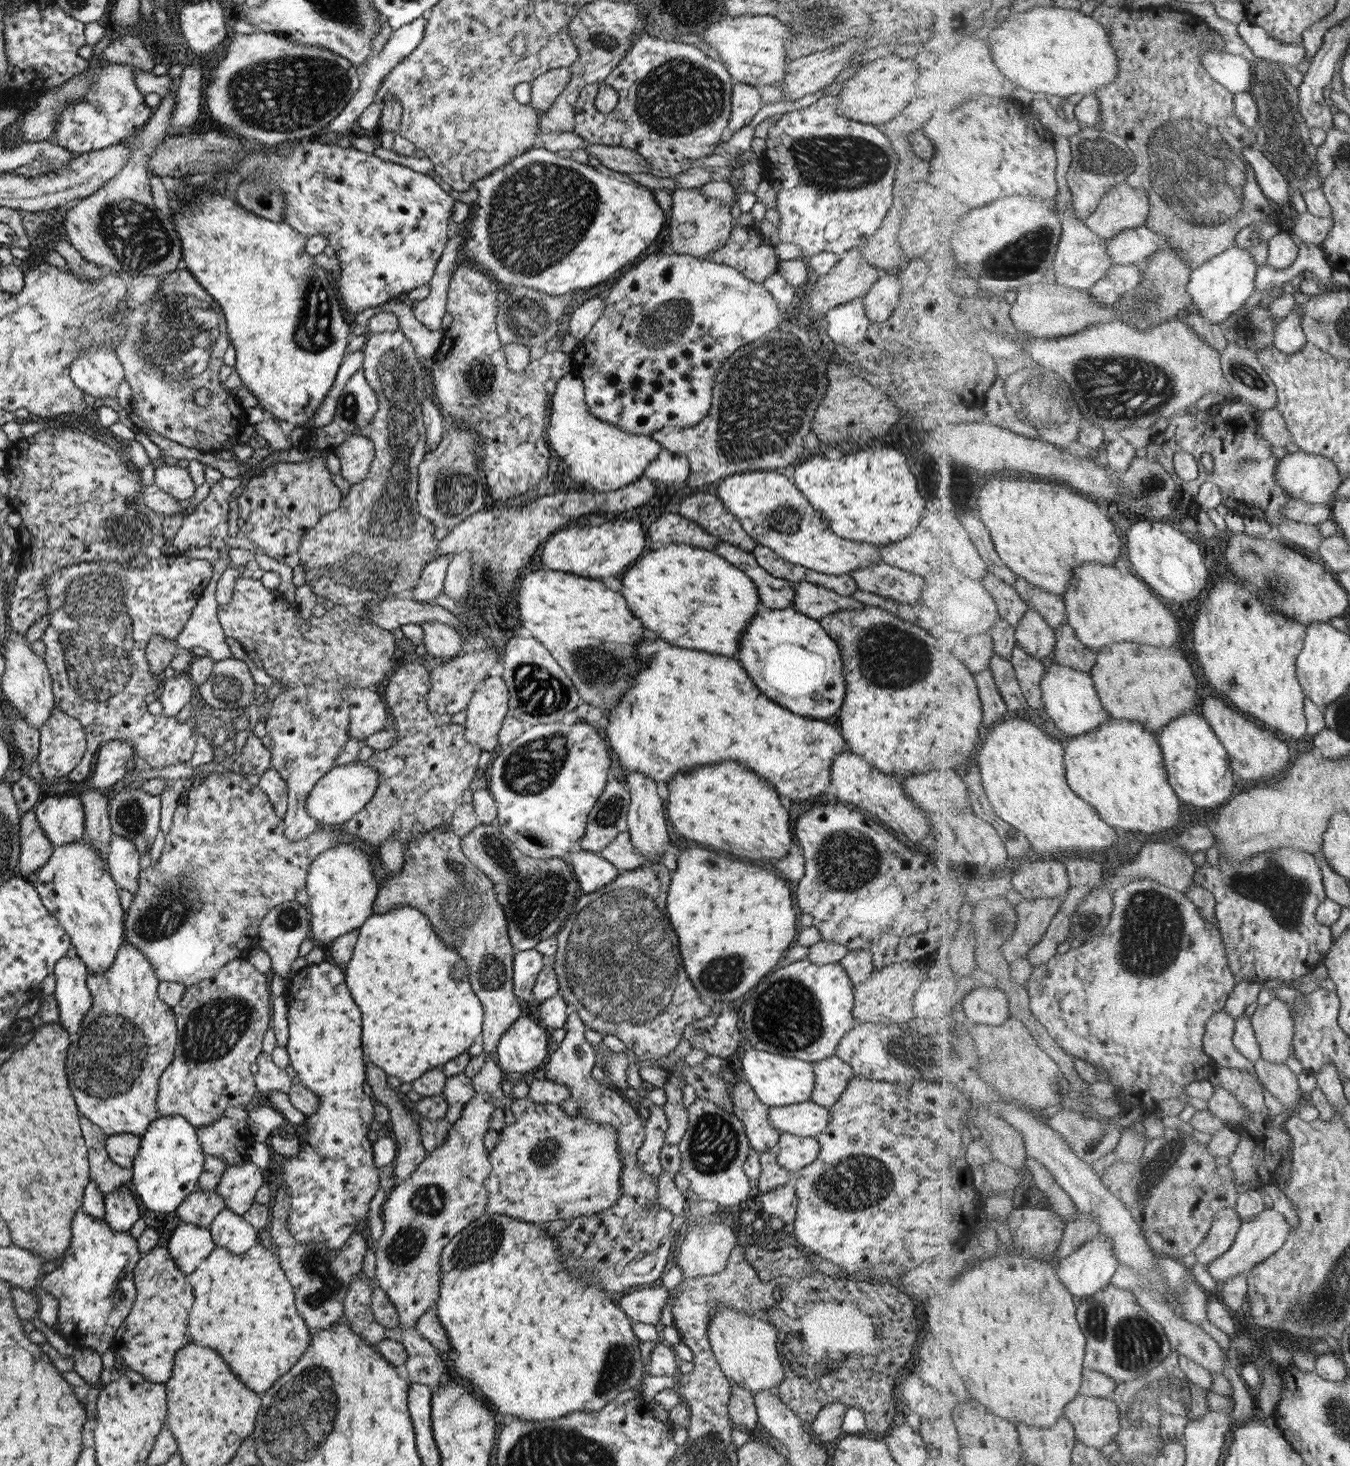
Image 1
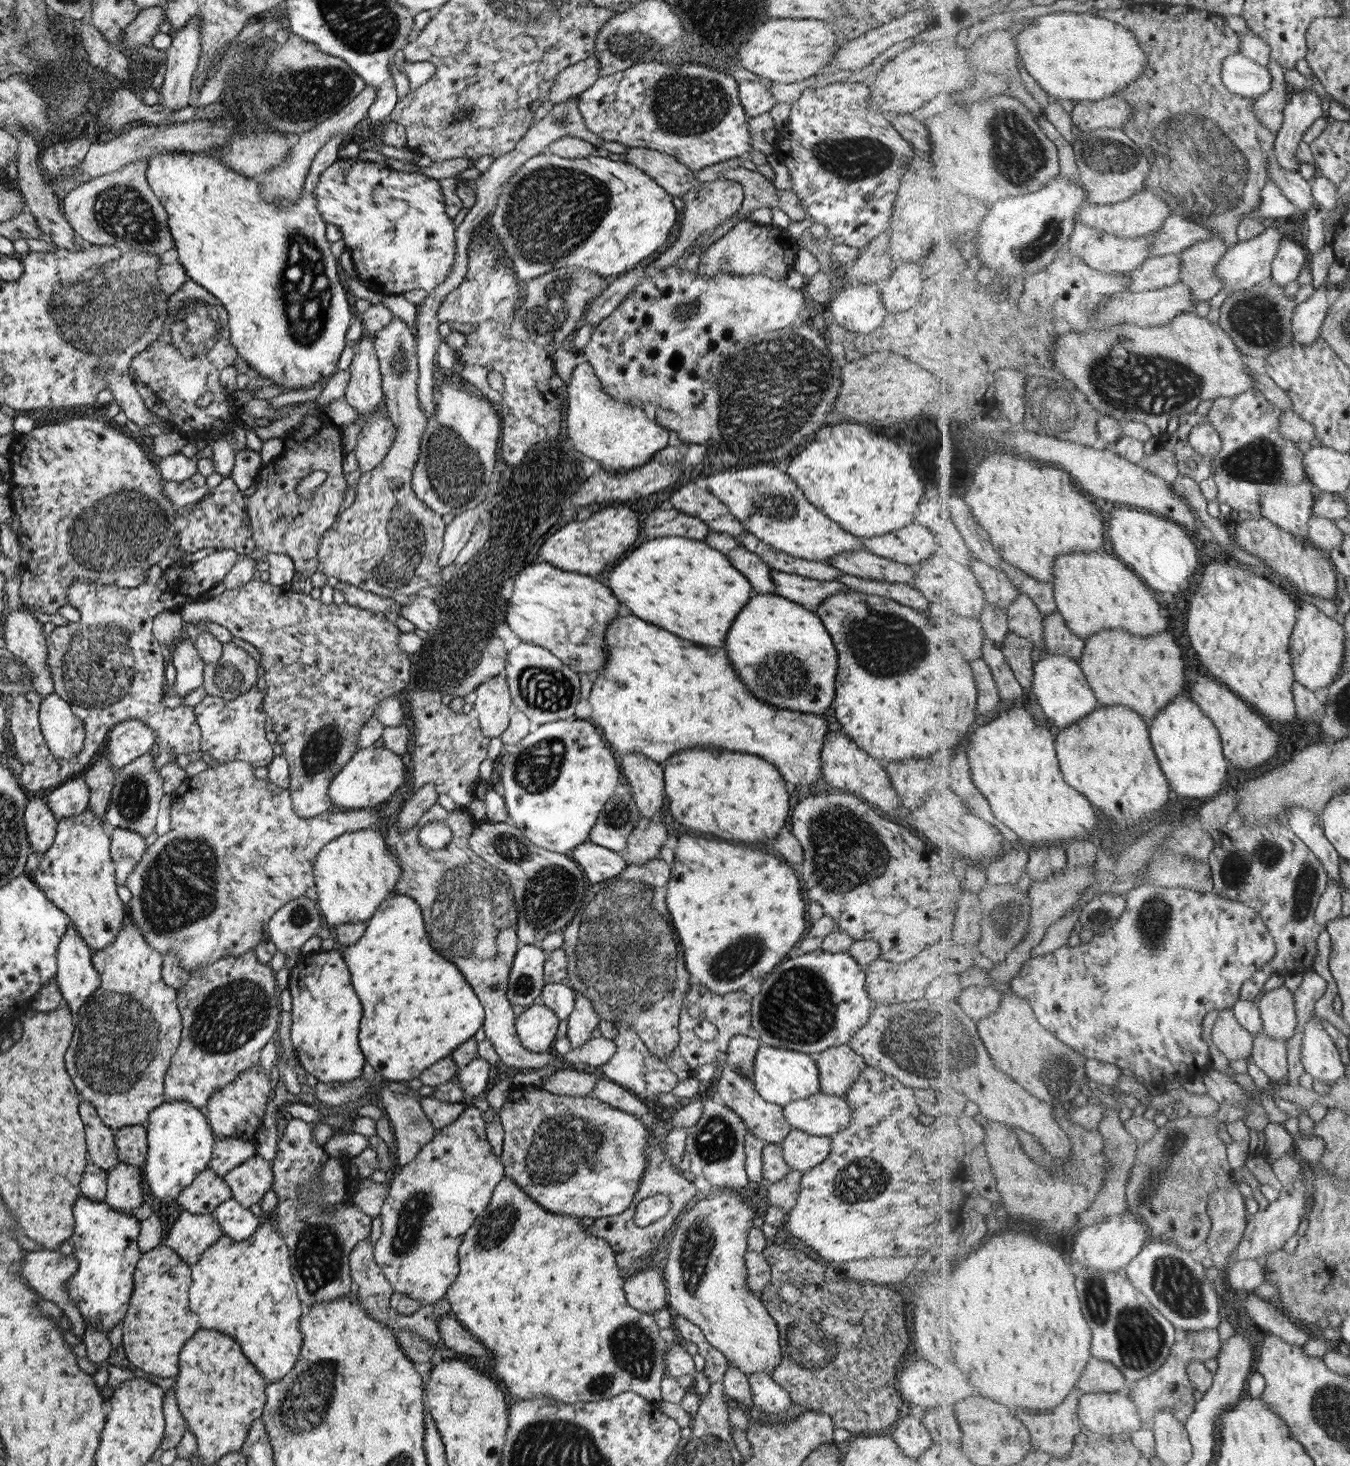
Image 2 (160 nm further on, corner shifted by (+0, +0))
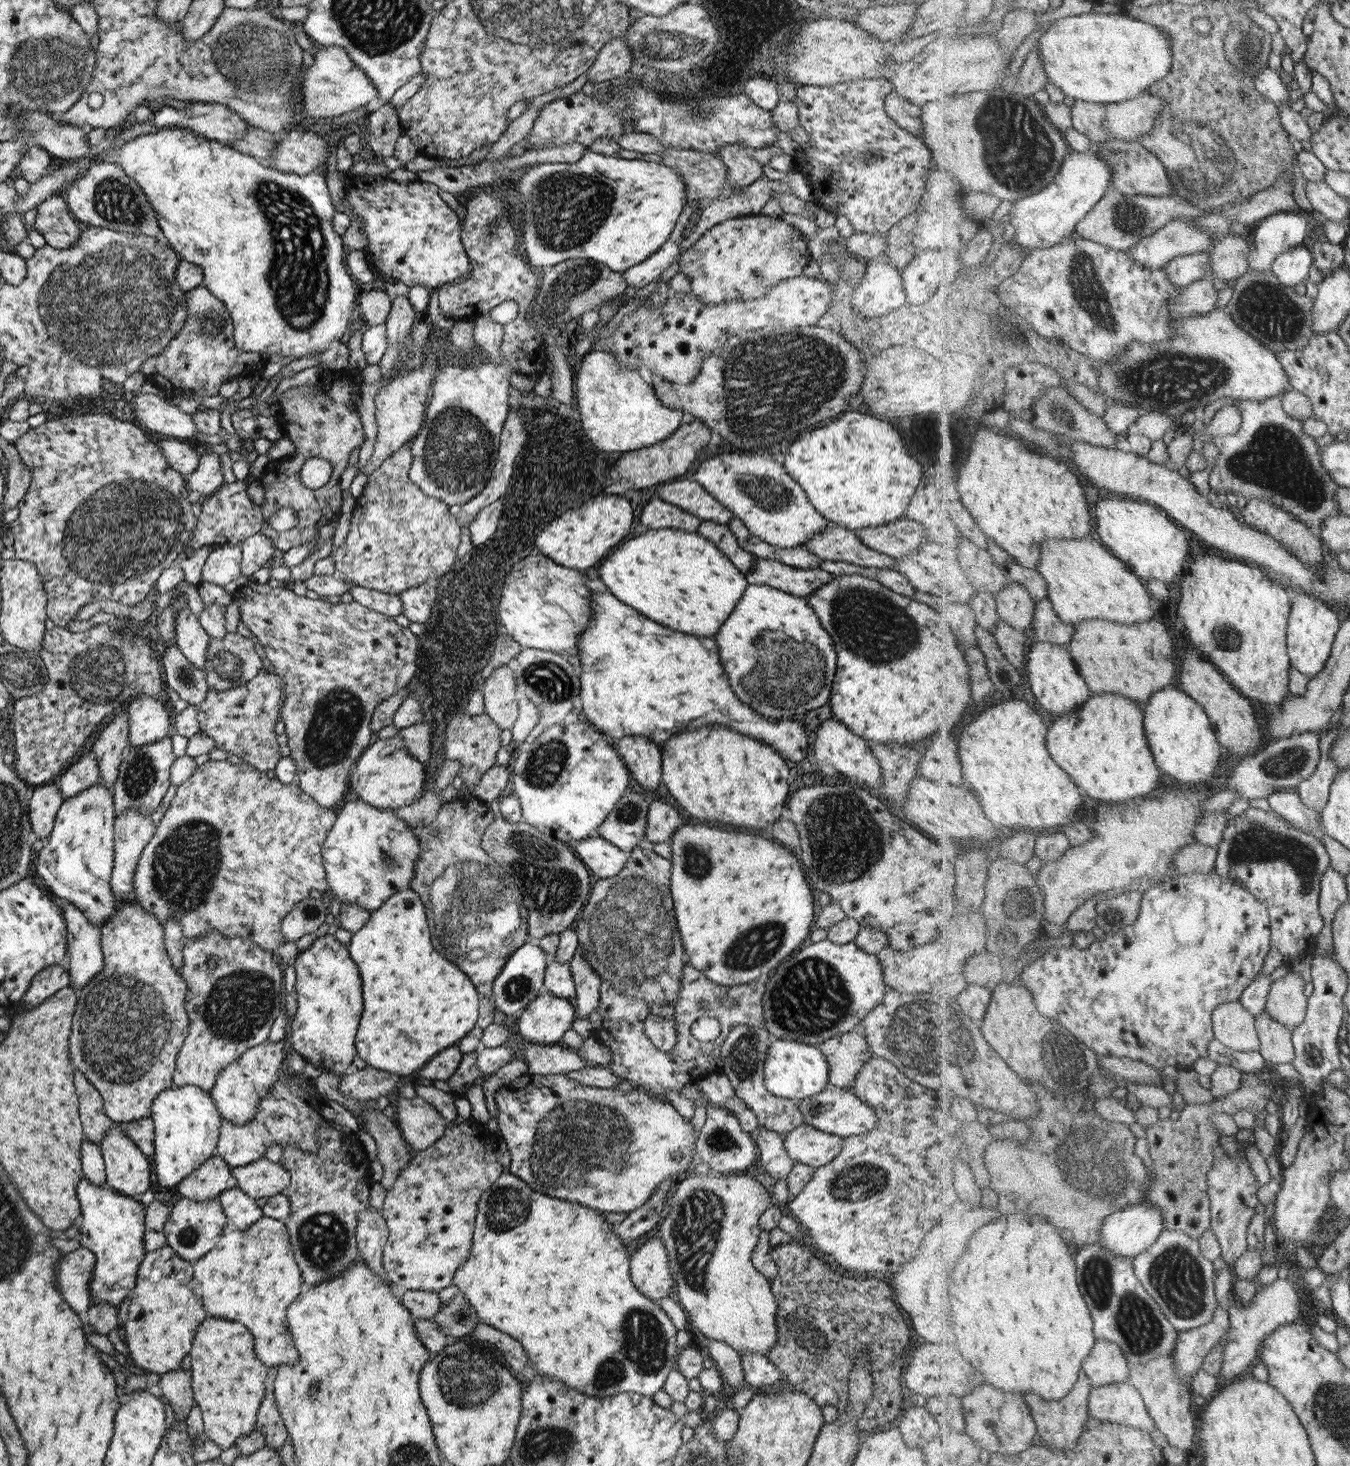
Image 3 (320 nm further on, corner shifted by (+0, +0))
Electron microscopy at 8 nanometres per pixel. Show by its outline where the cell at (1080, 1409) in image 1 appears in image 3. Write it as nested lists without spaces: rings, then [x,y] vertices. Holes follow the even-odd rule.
[[[1130,1381],[1093,1386],[1090,1416],[1103,1423],[1109,1421],[1129,1425],[1147,1432],[1155,1432],[1158,1429],[1140,1390]]]

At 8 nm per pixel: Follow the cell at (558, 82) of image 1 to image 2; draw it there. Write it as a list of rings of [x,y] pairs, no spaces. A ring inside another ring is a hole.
[[[592,55],[582,62],[563,69],[553,80],[553,85],[545,99],[557,104],[567,98],[577,97],[591,87],[597,77],[599,77],[599,64],[597,64],[597,56]]]

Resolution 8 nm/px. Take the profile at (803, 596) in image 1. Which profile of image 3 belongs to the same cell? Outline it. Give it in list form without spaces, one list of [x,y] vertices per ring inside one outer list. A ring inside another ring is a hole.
[[[756,558],[753,568],[743,574],[748,584],[766,584],[785,594],[804,599],[819,585],[831,580],[832,575],[819,568],[799,570],[775,560]]]

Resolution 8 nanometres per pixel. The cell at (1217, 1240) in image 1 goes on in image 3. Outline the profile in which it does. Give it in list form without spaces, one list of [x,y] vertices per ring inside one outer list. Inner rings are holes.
[[[1235,1156],[1216,1158],[1213,1168],[1208,1172],[1208,1193],[1211,1201],[1212,1228],[1221,1248],[1221,1254],[1228,1263],[1234,1264],[1247,1250],[1247,1230],[1251,1218],[1258,1212],[1259,1180],[1251,1170],[1246,1159]]]

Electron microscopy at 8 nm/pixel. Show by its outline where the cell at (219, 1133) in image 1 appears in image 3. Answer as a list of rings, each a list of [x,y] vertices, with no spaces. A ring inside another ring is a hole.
[[[265,1040],[257,1046],[247,1048],[231,1064],[227,1064],[217,1074],[217,1078],[209,1092],[216,1109],[219,1111],[222,1120],[227,1119],[235,1124],[243,1124],[252,1121],[257,1104],[263,1095],[266,1095],[268,1088],[277,1080],[279,1071],[283,1067],[283,1056],[285,1056],[285,1042]]]

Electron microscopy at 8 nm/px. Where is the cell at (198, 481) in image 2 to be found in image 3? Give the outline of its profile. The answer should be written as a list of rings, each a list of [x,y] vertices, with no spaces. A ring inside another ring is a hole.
[[[219,452],[200,454],[197,468],[184,477],[188,492],[200,492],[207,497],[224,483],[219,455]]]

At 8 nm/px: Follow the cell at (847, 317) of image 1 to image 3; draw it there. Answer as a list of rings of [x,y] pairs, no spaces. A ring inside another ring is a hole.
[[[866,263],[865,276],[853,292],[853,310],[865,318],[879,318],[904,302],[904,288],[897,269],[888,264]]]

